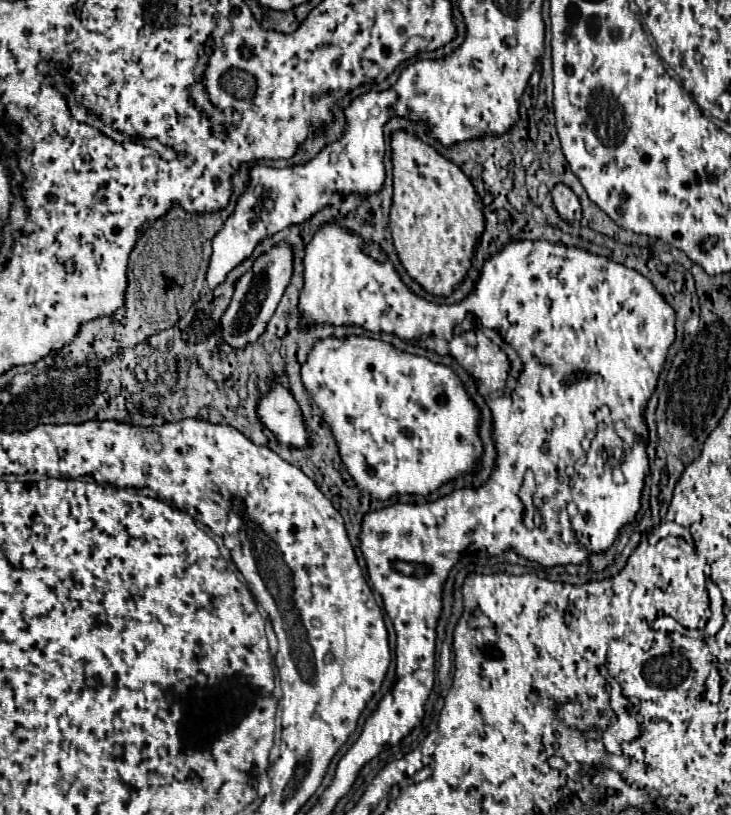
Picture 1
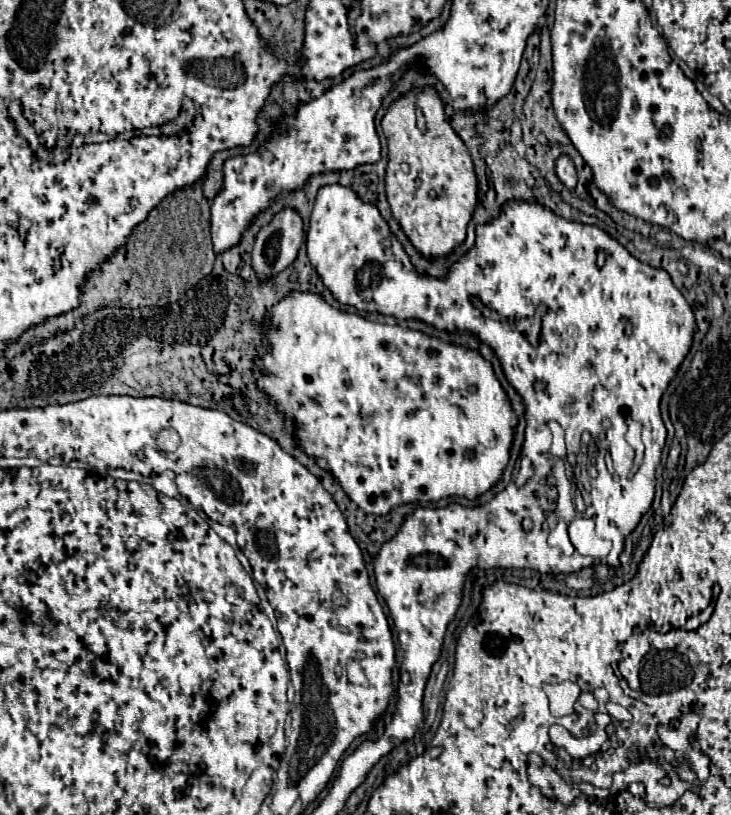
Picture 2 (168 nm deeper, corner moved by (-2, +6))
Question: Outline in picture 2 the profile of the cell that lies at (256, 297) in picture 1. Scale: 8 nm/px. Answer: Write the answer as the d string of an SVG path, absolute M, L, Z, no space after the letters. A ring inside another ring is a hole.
M283 208L265 224L253 248L253 268L261 272L261 280L275 276L297 258L299 246L303 242L303 220L293 208Z

